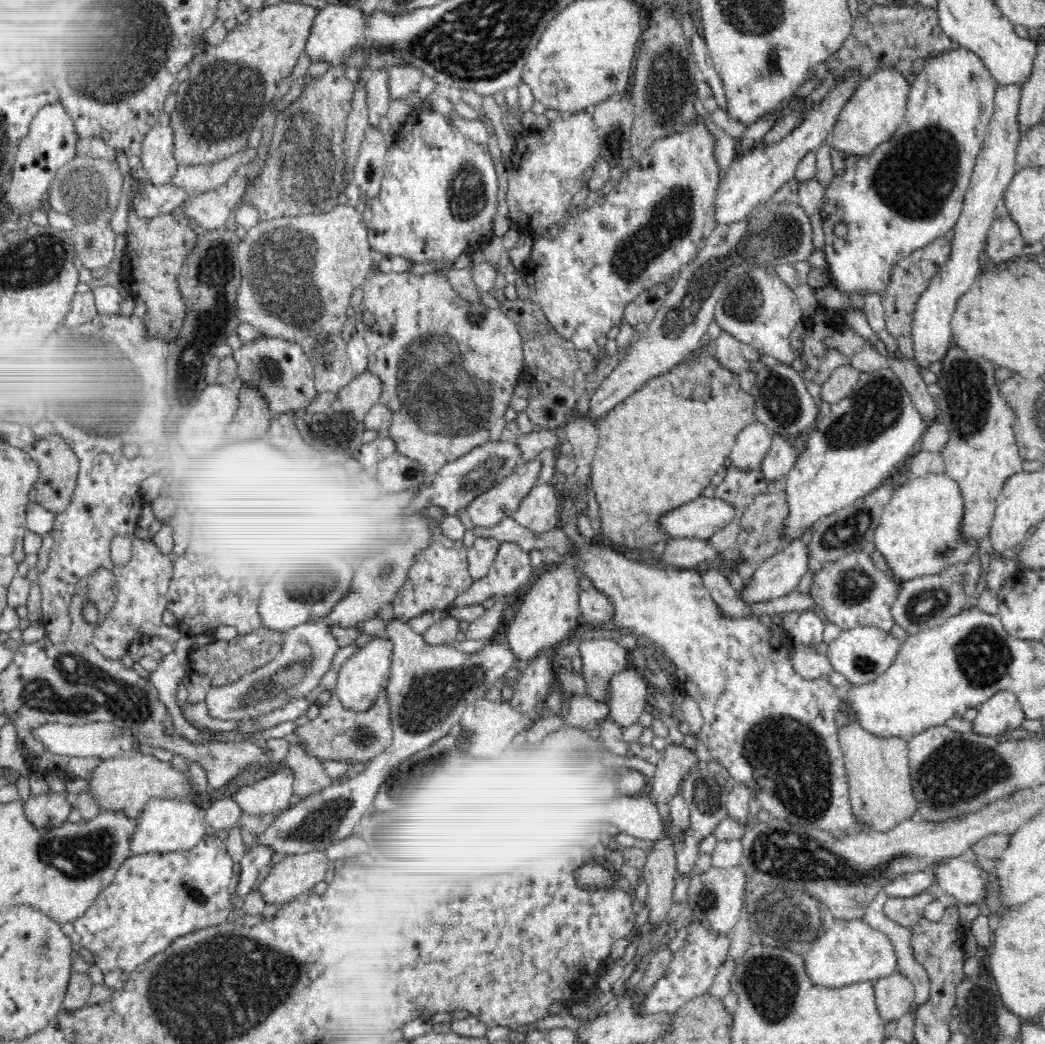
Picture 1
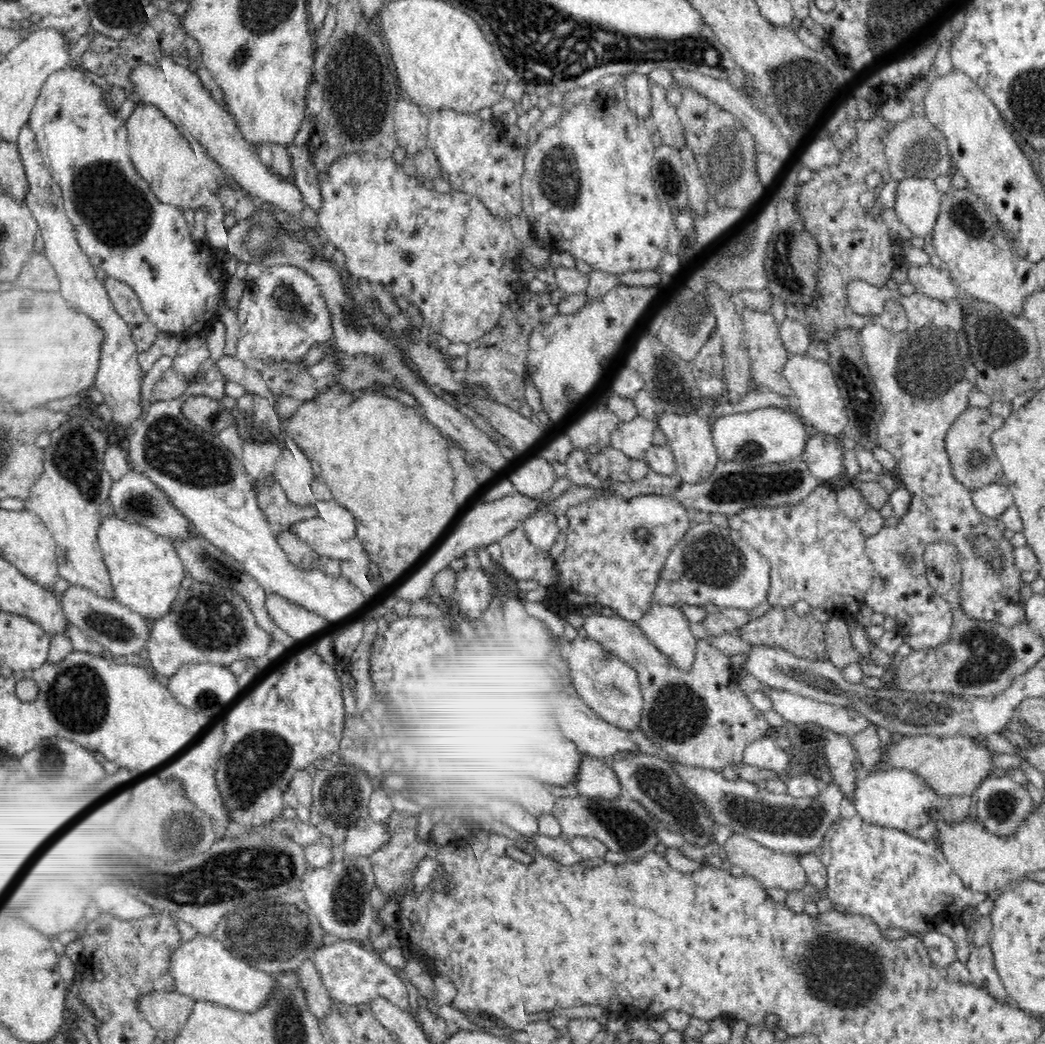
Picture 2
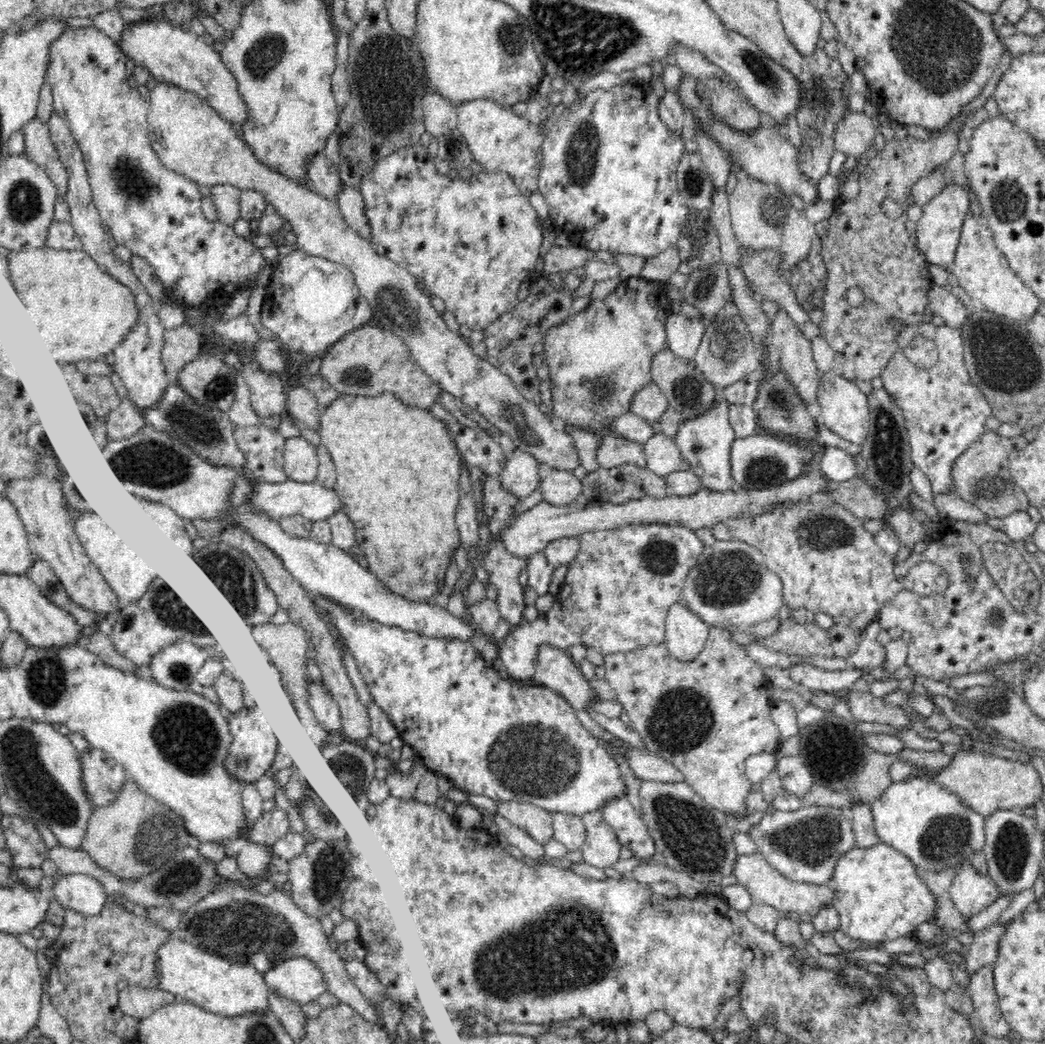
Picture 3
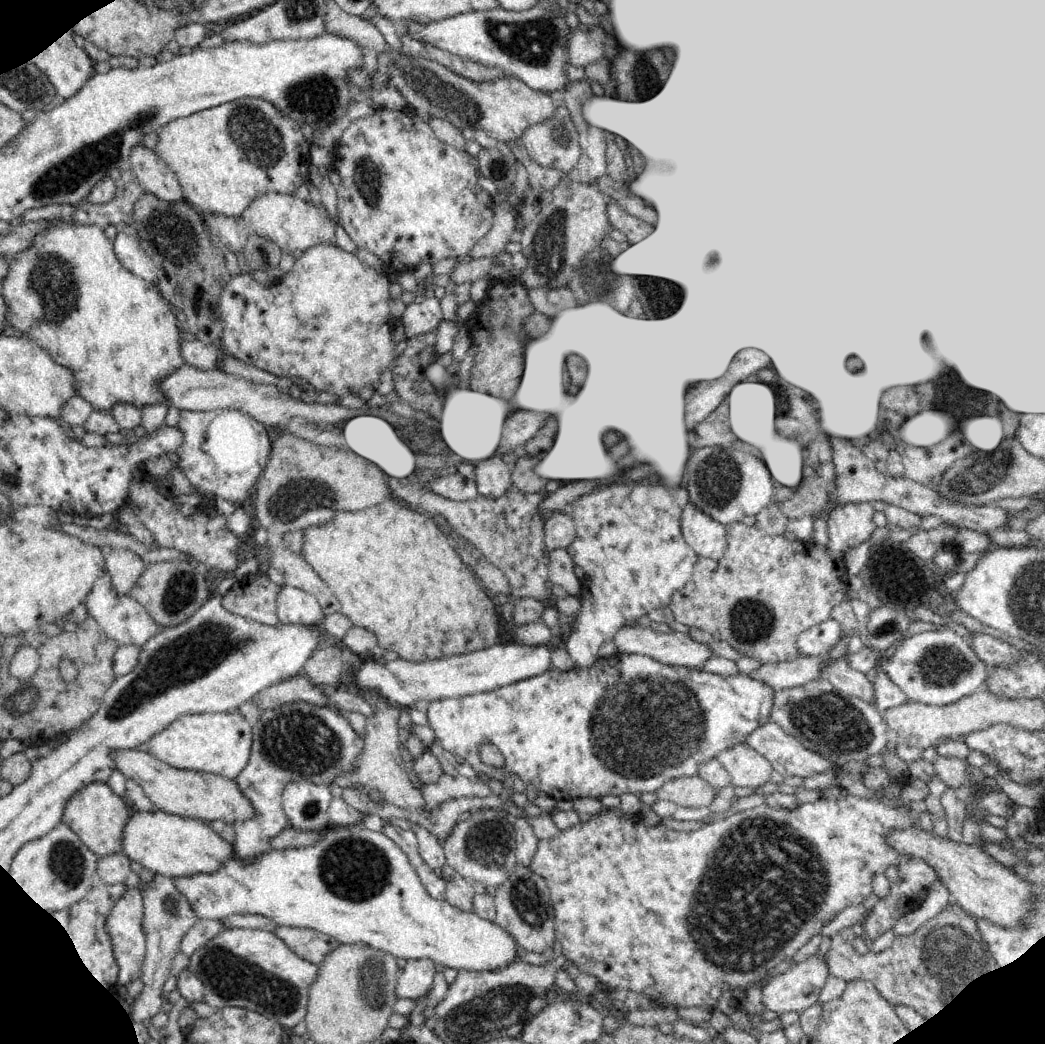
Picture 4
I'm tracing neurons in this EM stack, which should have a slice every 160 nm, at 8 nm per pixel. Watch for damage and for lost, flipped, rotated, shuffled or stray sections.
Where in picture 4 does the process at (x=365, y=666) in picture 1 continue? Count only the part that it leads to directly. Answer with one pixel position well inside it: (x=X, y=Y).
(x=708, y=538)

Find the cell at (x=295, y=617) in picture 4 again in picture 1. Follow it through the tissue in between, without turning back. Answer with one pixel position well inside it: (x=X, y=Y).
(x=752, y=443)

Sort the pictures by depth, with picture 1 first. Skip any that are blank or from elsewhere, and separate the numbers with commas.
1, 2, 3, 4

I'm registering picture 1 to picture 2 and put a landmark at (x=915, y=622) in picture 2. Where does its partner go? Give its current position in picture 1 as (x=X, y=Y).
(x=127, y=649)

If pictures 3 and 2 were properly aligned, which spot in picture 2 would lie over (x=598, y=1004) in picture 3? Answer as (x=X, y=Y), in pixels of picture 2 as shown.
(x=604, y=996)

